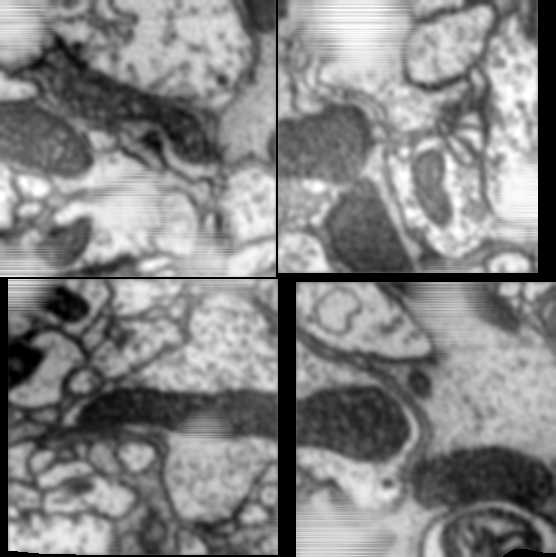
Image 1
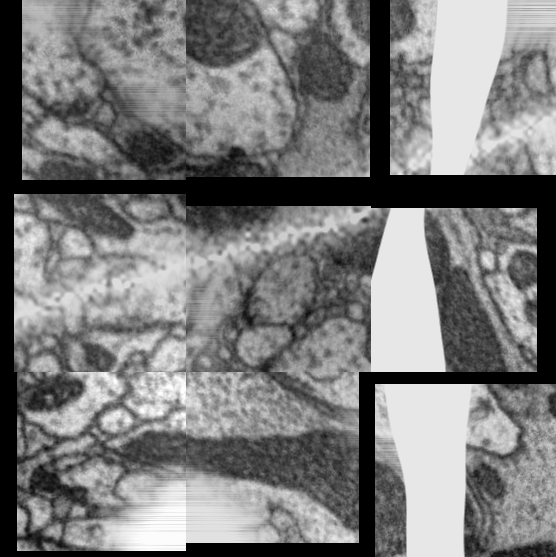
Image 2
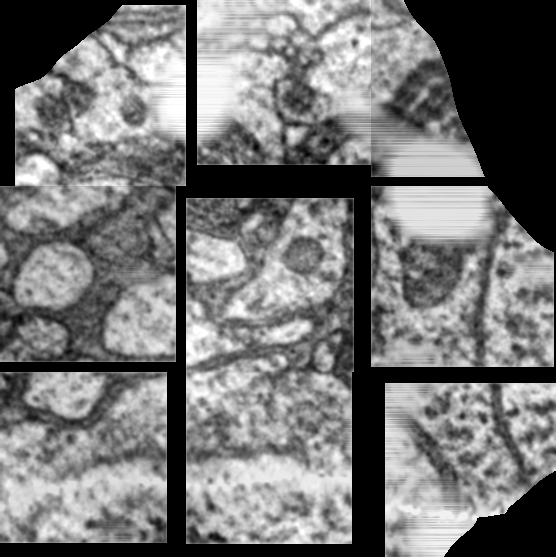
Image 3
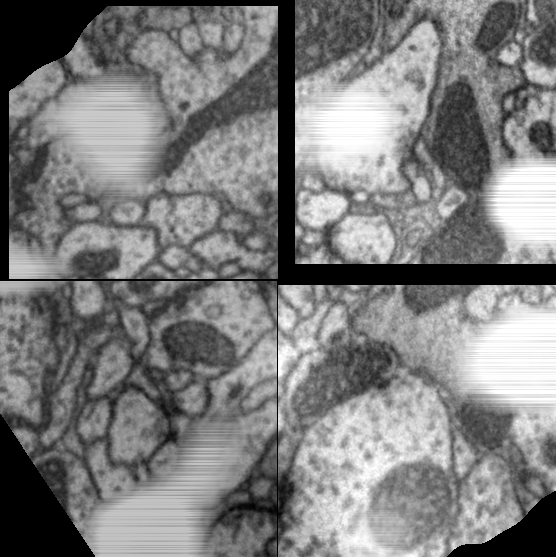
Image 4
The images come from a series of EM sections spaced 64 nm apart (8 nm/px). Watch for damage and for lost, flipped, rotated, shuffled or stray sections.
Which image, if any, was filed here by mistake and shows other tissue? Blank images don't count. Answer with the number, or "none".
3

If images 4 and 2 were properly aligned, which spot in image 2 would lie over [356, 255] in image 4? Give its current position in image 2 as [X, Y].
[271, 286]

